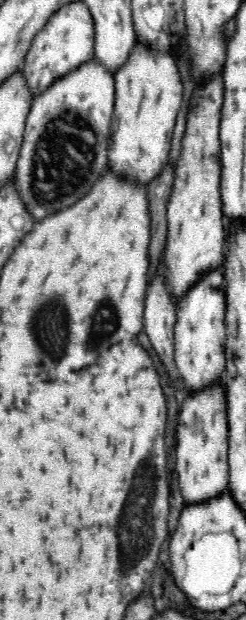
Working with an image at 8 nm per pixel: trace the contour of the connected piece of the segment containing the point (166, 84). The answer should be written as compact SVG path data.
M138 39L133 43L132 49L125 57L124 63L118 66L113 73L115 81L115 105L112 116L110 141L108 146L108 159L110 169L121 177L133 177L135 181L144 184L145 188L152 177L160 173L162 166L169 161L170 141L172 141L172 128L176 117L182 109L182 81L180 80L177 61L166 50L154 50L144 46Z

